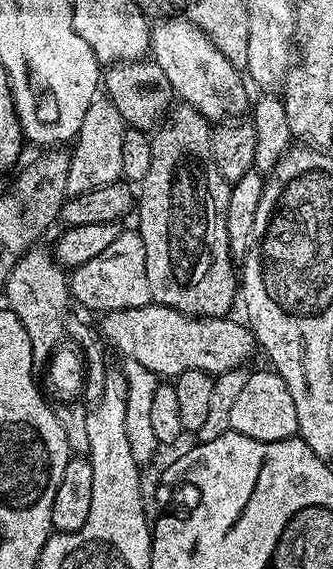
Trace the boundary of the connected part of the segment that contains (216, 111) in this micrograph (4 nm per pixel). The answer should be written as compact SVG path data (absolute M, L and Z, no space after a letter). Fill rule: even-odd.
M183 16L159 19L150 30L150 51L154 64L168 74L175 97L190 108L195 108L211 122L234 122L247 115L252 95L246 89L243 73L190 20Z

